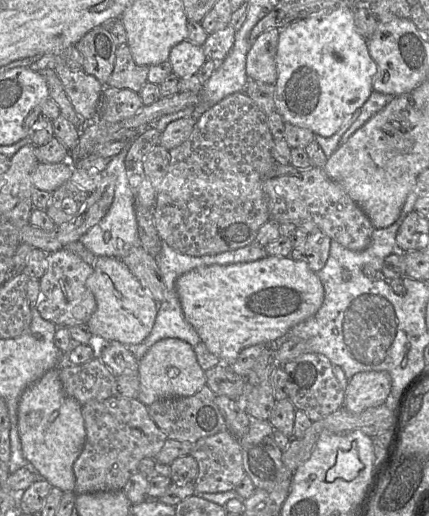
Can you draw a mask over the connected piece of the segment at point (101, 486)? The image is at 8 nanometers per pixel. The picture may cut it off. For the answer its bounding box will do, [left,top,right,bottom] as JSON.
[73,396,167,495]

